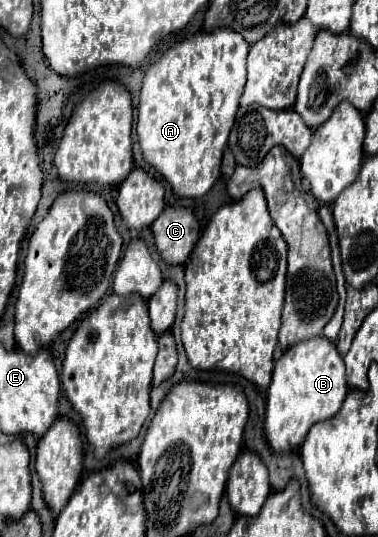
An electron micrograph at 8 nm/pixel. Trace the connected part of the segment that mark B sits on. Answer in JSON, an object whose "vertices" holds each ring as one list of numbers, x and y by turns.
{"vertices":[[317,336,313,340,305,340,301,344,295,344,293,348,287,348,275,362,273,380,267,390,265,436,269,440,269,446,277,452,299,448,315,422,329,420,339,412,347,392,349,384,345,378,343,356,337,352,331,340]]}

